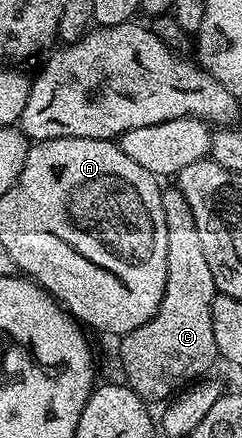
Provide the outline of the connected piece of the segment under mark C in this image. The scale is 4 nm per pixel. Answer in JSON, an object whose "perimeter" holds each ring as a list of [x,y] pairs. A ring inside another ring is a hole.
{"perimeter":[[[165,188],[160,198],[162,215],[166,219],[166,291],[162,295],[158,311],[152,318],[142,323],[142,327],[119,338],[120,365],[124,368],[125,377],[123,380],[145,403],[167,402],[181,389],[203,378],[207,374],[204,372],[218,361],[212,322],[212,304],[218,296],[218,290],[210,275],[210,263],[206,263],[206,251],[202,251],[202,238],[198,236],[198,227],[194,227],[194,215],[179,188]]]}

